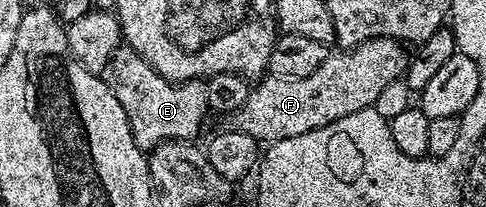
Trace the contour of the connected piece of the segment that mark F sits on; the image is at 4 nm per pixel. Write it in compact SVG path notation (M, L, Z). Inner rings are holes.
M371 39L365 43L360 43L356 47L337 50L310 73L310 77L298 77L297 79L287 79L281 75L269 74L261 78L249 90L246 97L246 105L238 109L230 117L230 127L233 131L250 133L261 145L271 145L278 141L286 141L290 137L298 137L298 133L310 133L310 129L322 129L338 117L350 117L350 113L358 113L362 109L379 104L380 94L395 81L407 72L410 62L410 55L405 44L395 39Z

